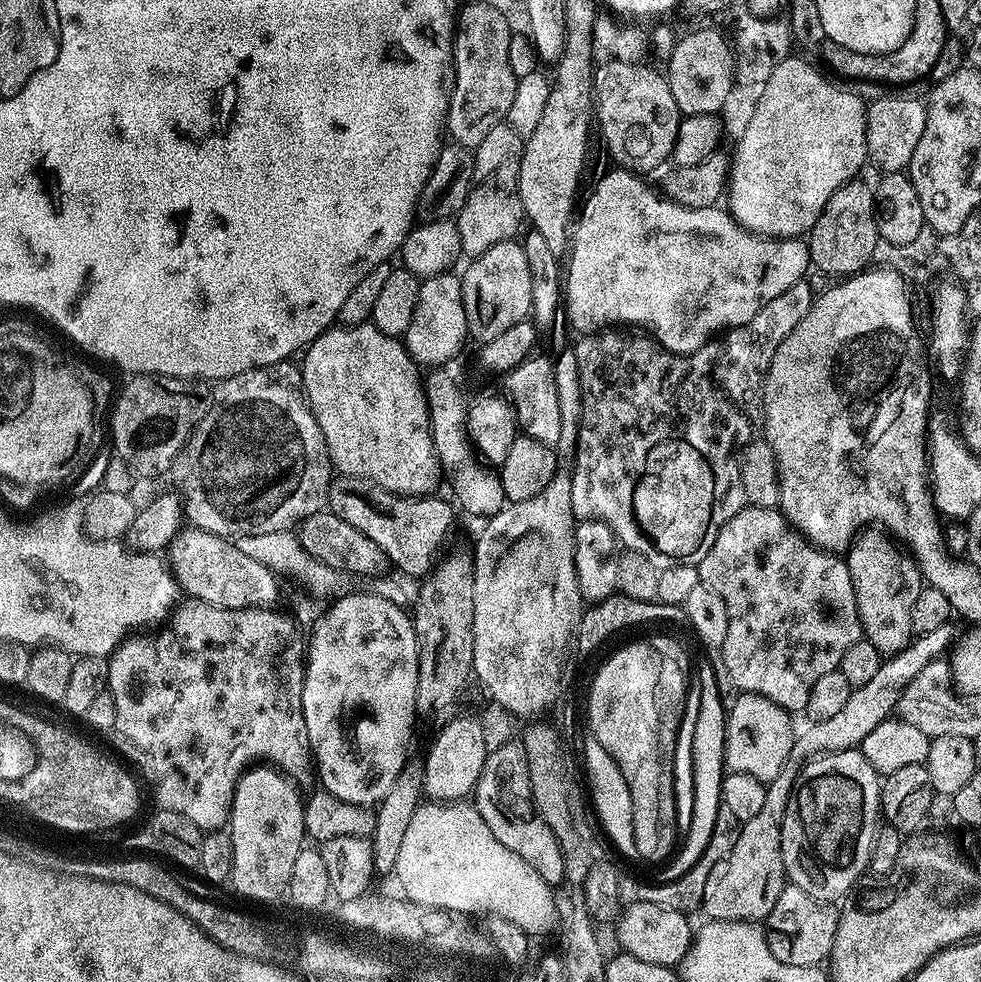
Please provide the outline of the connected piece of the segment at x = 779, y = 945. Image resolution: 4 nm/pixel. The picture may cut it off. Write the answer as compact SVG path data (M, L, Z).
M785 883L766 919L768 945L774 958L786 966L823 965L832 955L834 936L840 922L838 912L832 908L835 907L831 903L810 898L810 894L797 884Z

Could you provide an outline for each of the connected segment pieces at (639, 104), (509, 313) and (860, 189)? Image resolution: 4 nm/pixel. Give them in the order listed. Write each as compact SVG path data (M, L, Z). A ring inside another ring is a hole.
M605 59L595 65L595 123L600 123L604 144L616 159L615 163L637 174L649 174L669 163L682 119L674 94L670 94L667 75L646 65L615 59Z
M516 240L498 242L498 246L490 246L486 254L475 257L469 264L472 265L462 272L462 298L466 306L468 334L473 341L498 338L498 334L510 330L514 322L529 319L532 311L532 274L523 243Z
M860 178L854 179L843 184L833 194L806 240L811 267L821 268L822 271L836 276L832 278L847 278L865 271L873 263L872 255L876 252L876 244L878 245L873 189L869 185L867 188L862 181Z

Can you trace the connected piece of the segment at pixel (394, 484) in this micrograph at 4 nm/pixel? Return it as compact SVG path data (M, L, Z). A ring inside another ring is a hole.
M371 322L333 326L308 345L302 356L302 371L308 404L326 438L337 473L374 480L399 496L427 496L435 489L432 487L436 484L438 461L432 445L422 372L397 337L382 334Z

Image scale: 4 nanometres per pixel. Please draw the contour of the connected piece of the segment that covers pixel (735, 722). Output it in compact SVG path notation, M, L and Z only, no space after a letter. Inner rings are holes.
M746 692L737 697L733 704L731 701L726 712L728 733L724 743L725 765L731 771L754 774L754 778L765 782L778 778L778 770L782 770L792 749L793 717L785 708L779 708L774 702L761 696Z

